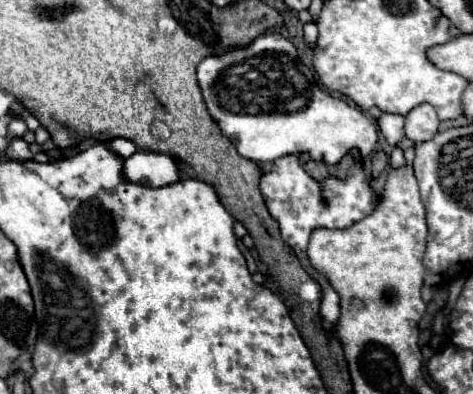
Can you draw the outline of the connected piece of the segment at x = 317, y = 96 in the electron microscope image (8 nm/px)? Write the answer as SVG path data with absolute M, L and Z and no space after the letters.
M277 33L261 35L245 49L229 51L221 57L203 59L197 67L197 79L211 117L219 123L223 135L233 141L239 155L243 155L245 159L267 163L285 155L307 153L313 161L337 165L353 149L359 151L363 161L367 161L375 153L379 139L375 119L365 115L361 109L351 107L349 103L321 91L311 69L301 63L293 43Z

